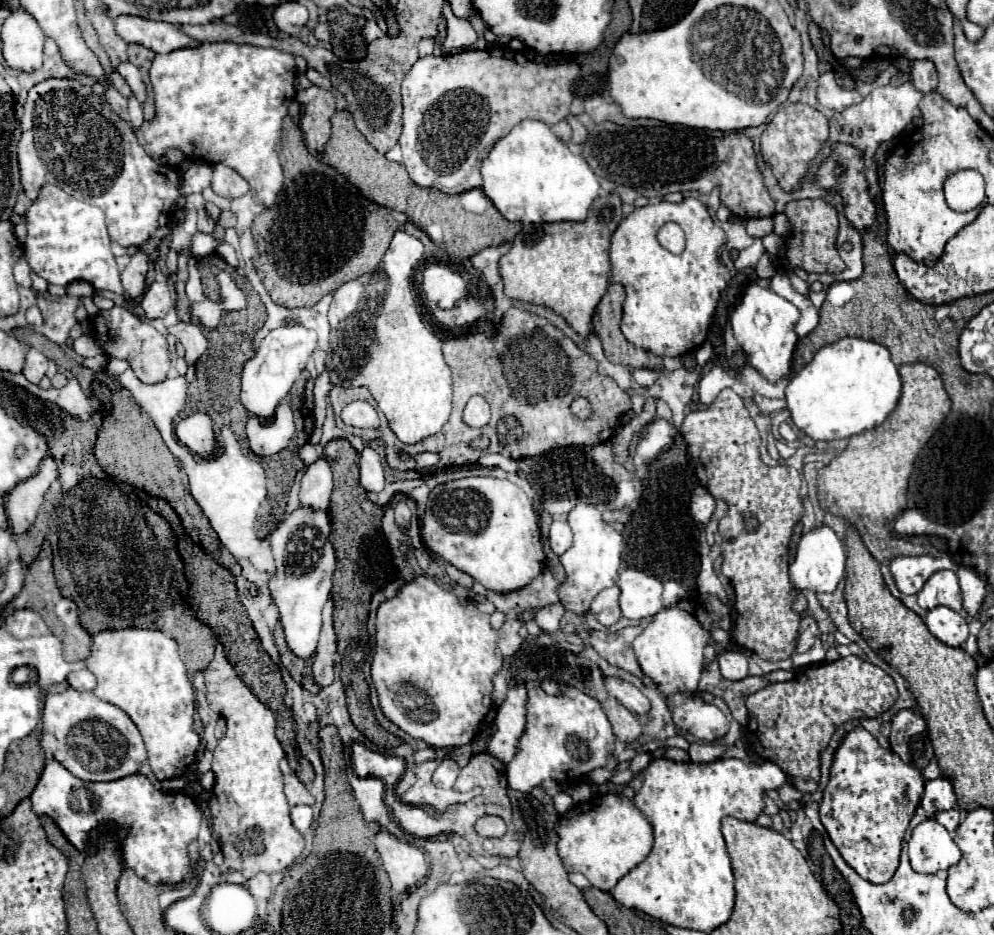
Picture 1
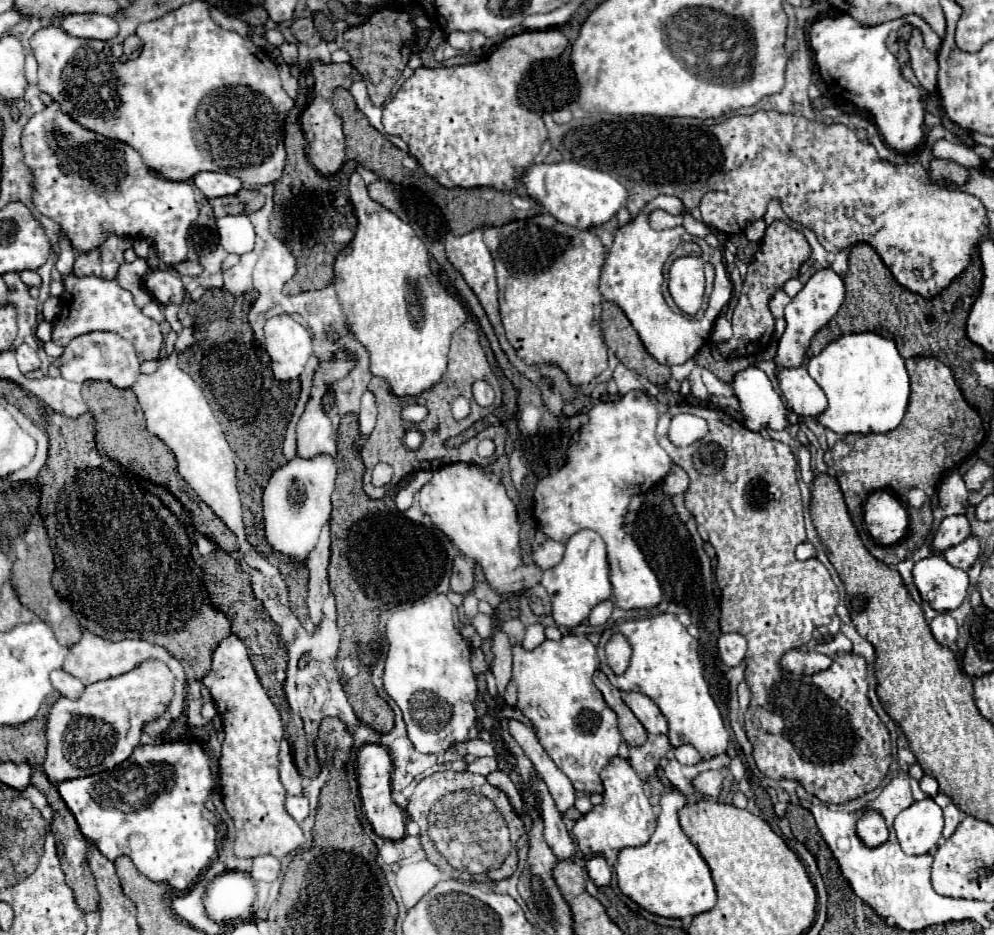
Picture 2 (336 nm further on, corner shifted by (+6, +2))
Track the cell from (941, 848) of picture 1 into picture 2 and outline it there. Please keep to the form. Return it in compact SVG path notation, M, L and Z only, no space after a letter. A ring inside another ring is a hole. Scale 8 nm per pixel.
M923 799L895 817L895 833L907 855L925 855L937 847L943 831L943 811L933 799Z

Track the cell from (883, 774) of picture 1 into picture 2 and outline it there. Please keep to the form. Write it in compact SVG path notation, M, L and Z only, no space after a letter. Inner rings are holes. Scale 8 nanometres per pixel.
M865 811L855 825L855 833L869 849L875 849L889 839L887 823L879 811Z

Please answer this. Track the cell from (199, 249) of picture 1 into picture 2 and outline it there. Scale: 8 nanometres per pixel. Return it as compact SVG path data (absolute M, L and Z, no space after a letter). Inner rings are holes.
M49 103L43 111L35 113L25 129L23 129L23 135L21 135L21 149L23 149L23 155L25 155L25 165L27 169L31 171L33 175L33 181L31 181L31 191L33 191L33 205L39 213L47 215L49 219L53 219L57 225L61 225L61 229L67 233L67 237L71 239L71 245L83 253L89 253L93 249L99 249L107 237L111 235L129 235L133 239L153 239L155 241L155 247L157 247L157 253L159 253L159 259L167 265L175 265L175 263L181 263L187 259L187 233L189 233L189 227L195 223L197 219L197 201L195 201L195 189L191 185L191 181L169 181L169 179L163 179L159 177L155 171L151 171L143 161L141 161L141 155L127 143L121 143L121 141L115 141L115 139L107 139L107 137L101 137L97 139L99 135L91 129L85 129L83 125L79 125L77 121L73 121L67 113L61 111L59 103Z

